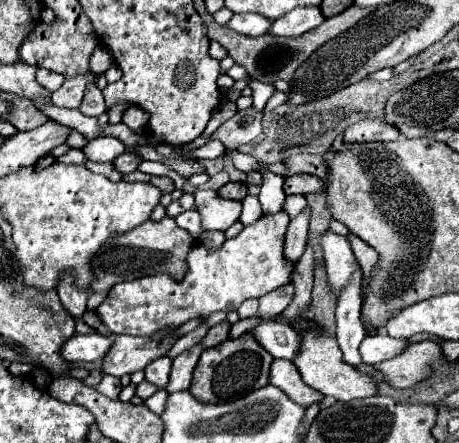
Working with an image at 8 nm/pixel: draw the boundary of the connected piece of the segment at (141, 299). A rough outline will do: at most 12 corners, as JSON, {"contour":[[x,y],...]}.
{"contour":[[286,212],[218,250],[196,244],[182,282],[120,282],[96,312],[150,336],[238,310],[292,282]]}

